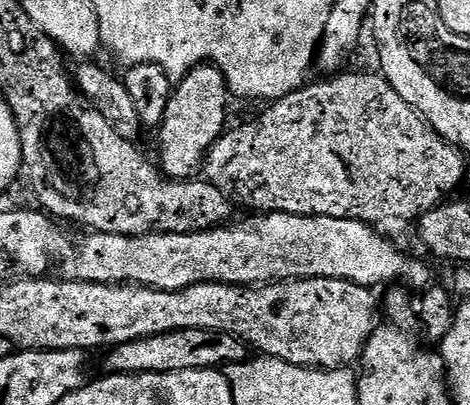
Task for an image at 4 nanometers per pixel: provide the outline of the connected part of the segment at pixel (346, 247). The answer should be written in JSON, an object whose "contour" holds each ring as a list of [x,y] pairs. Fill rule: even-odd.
{"contour":[[[283,212],[254,214],[251,217],[251,220],[242,220],[239,224],[230,222],[221,228],[210,228],[206,232],[188,234],[155,232],[148,236],[117,236],[107,232],[94,232],[87,235],[90,237],[83,244],[66,244],[59,250],[58,256],[62,259],[60,276],[64,280],[79,280],[93,284],[138,284],[142,288],[155,288],[165,292],[183,292],[193,284],[261,286],[276,284],[283,280],[311,280],[317,276],[363,284],[368,289],[373,289],[374,284],[394,286],[399,282],[403,285],[411,284],[411,286],[406,285],[411,289],[422,287],[425,289],[431,283],[428,265],[405,256],[392,241],[385,240],[378,233],[381,231],[375,230],[364,220],[345,220],[327,216],[289,216]]]}

